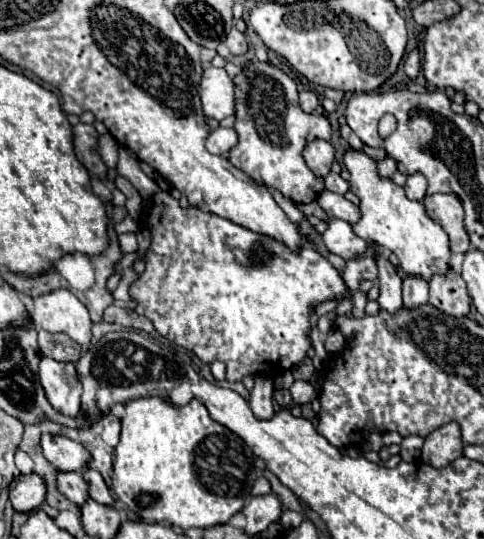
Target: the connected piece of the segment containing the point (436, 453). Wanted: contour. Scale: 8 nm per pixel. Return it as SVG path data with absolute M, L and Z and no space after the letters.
M449 422L425 438L421 460L423 464L429 464L433 468L443 468L449 466L455 458L459 458L461 452L463 452L463 442L459 426L457 422Z

